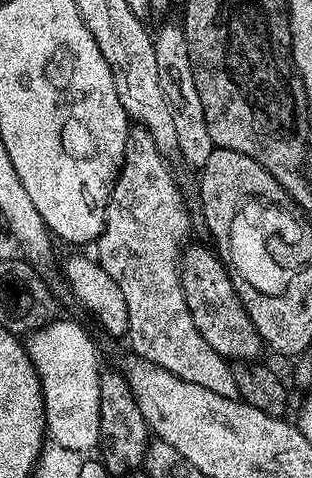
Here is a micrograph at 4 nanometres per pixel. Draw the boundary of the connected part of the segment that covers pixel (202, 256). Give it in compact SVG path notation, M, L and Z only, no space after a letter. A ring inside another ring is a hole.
M184 246L179 257L179 284L185 305L197 333L213 345L215 352L228 361L255 361L265 351L265 344L249 317L244 300L235 292L232 272L226 262L210 246ZM219 258L219 259L218 259ZM232 283L232 284L231 284ZM235 286L235 287L234 287Z

